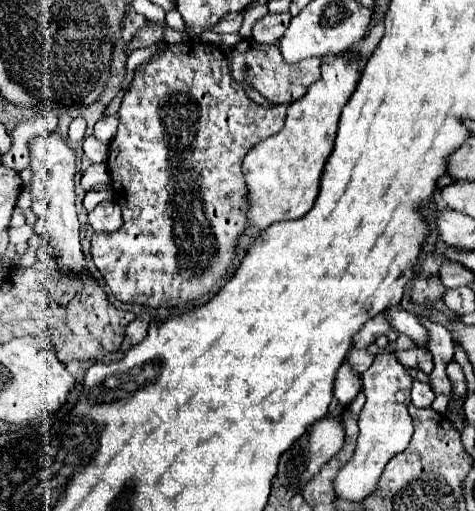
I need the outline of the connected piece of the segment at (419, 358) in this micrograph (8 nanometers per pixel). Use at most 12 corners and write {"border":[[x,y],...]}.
{"border":[[428,349],[396,351],[408,369],[432,373],[432,353]]}

